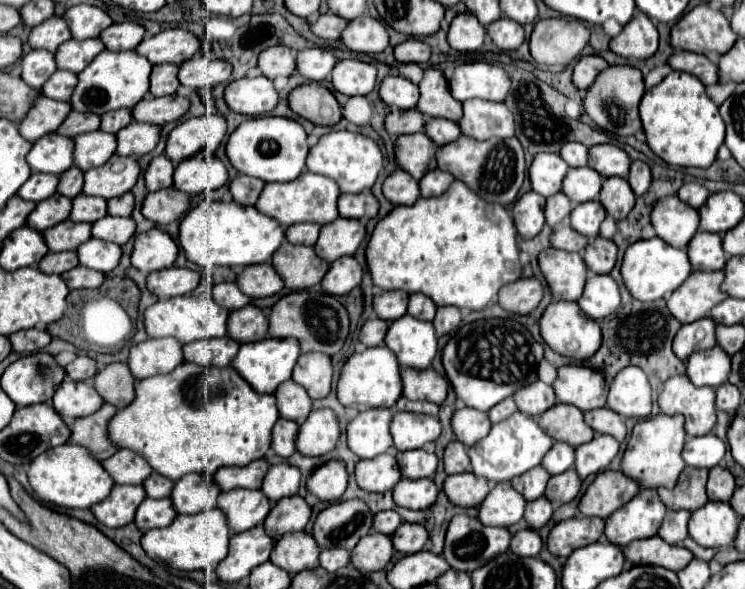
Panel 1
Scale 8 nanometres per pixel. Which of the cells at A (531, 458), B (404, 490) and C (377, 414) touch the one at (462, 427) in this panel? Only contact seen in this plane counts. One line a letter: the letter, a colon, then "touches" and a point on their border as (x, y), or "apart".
A: touches (481, 438)
B: apart
C: apart

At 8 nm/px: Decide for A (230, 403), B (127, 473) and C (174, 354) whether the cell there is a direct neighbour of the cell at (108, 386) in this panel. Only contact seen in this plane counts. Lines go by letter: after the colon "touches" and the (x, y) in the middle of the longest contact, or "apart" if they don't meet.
A: touches (133, 398)
B: apart
C: touches (131, 371)

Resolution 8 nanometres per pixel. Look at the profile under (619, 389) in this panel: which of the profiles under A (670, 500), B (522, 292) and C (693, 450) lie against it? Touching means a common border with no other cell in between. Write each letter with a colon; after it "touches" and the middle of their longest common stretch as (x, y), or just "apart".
A: apart
B: apart
C: apart

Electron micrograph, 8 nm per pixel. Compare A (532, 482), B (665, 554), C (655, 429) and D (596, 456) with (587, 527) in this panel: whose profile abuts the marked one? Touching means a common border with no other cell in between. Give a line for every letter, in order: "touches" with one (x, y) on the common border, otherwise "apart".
A: apart
B: apart
C: apart
D: apart

